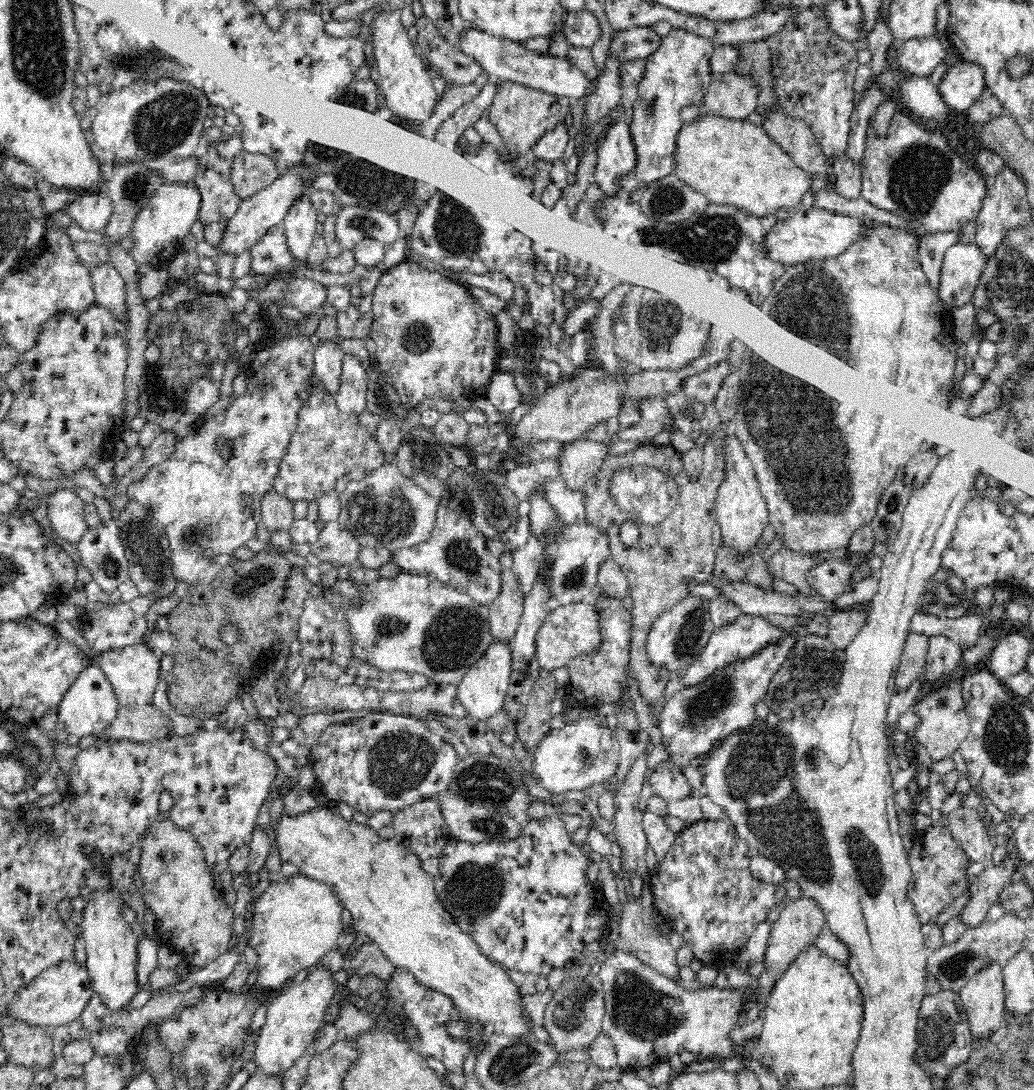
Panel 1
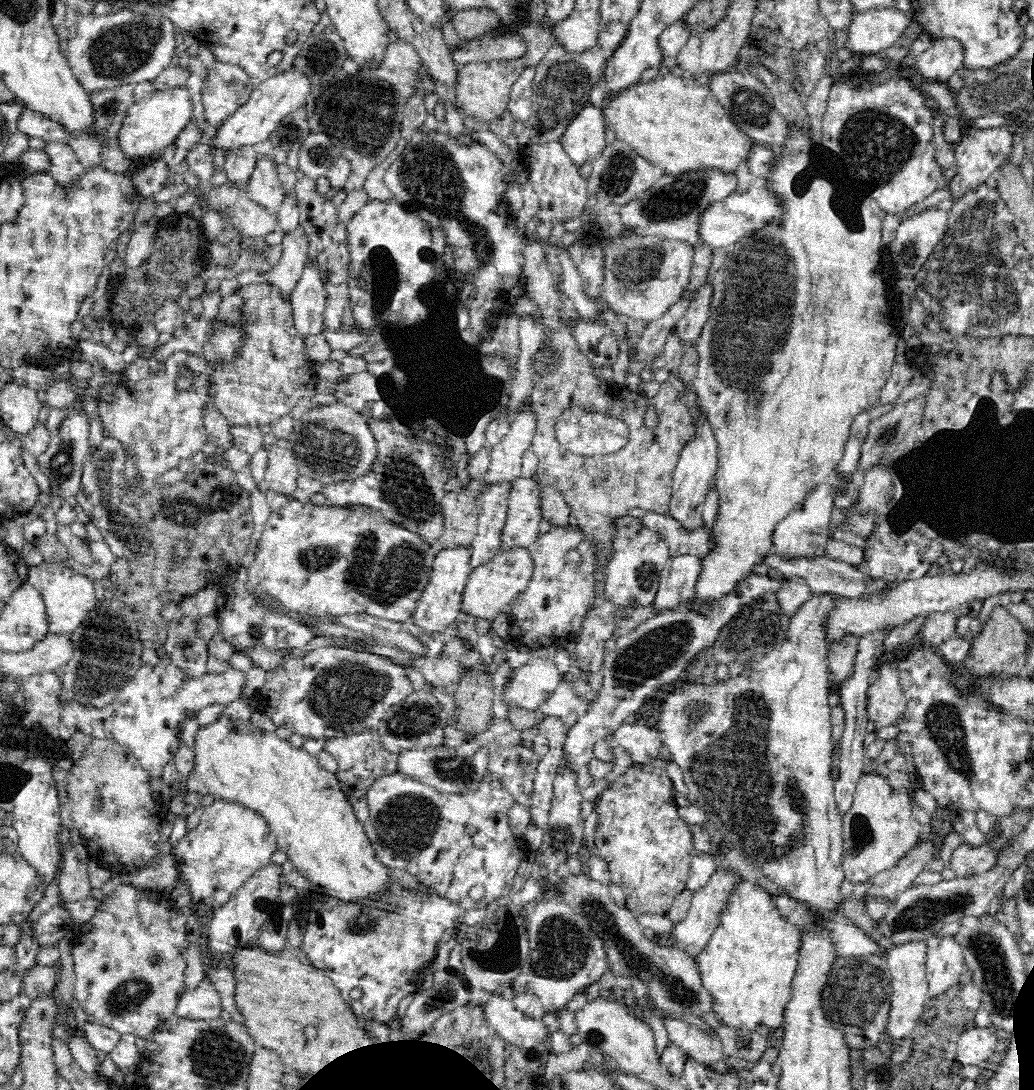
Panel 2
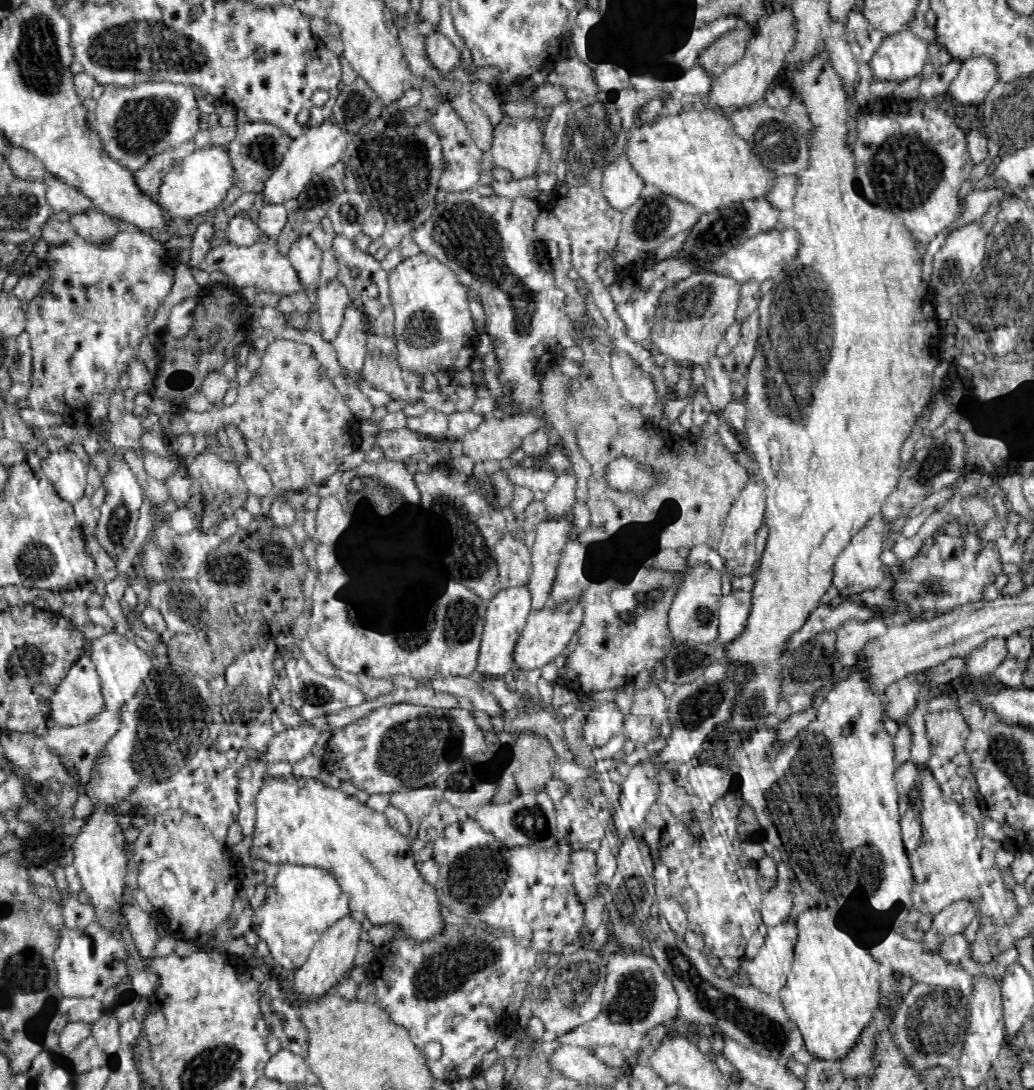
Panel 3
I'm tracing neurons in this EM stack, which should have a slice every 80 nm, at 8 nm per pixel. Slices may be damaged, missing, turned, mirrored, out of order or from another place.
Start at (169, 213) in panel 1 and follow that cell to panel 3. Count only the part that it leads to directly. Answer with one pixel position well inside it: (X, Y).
(199, 184)

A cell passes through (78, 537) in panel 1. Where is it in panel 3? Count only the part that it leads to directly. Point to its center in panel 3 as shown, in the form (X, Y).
(68, 475)

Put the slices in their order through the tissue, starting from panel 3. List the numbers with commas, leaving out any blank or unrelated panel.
3, 2, 1

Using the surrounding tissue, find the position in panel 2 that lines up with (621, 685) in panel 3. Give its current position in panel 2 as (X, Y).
(560, 641)

